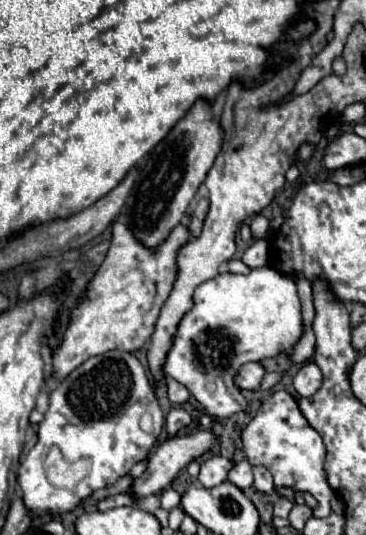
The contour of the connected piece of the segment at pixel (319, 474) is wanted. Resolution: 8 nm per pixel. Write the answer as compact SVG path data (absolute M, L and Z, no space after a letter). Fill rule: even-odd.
M274 391L268 399L262 401L256 415L248 423L248 427L242 431L242 443L244 443L246 459L252 465L268 467L274 475L276 485L286 485L302 493L310 493L318 501L318 507L314 513L316 517L328 517L332 513L330 497L334 491L328 485L326 471L324 471L324 457L326 457L324 441L302 417L290 393Z

